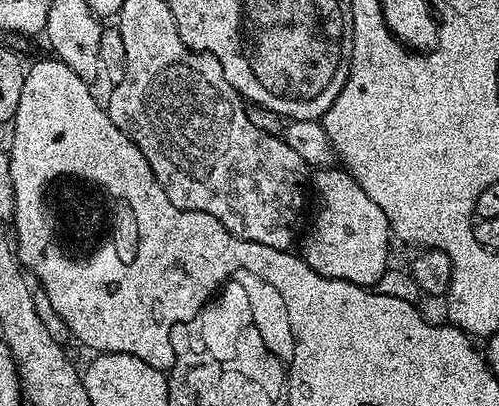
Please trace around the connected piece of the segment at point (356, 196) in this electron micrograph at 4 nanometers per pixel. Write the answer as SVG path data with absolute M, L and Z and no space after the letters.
M341 166L316 169L311 176L311 192L317 195L317 213L305 236L303 259L307 266L327 278L362 286L376 285L373 283L389 264L391 233L383 210L367 198L363 186Z

